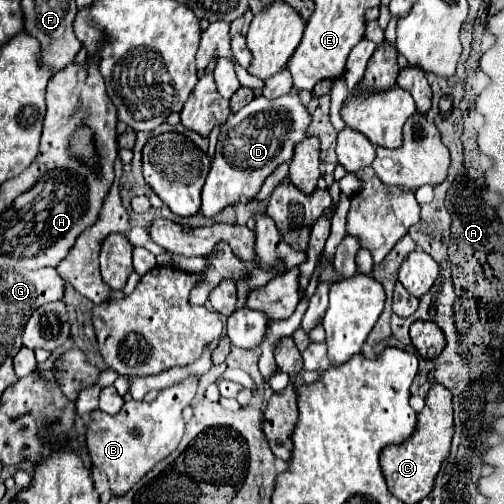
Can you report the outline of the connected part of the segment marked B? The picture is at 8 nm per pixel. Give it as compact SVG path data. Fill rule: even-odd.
M189 375L187 379L183 379L181 383L175 383L167 389L161 389L157 399L147 403L147 401L129 401L123 405L121 413L111 417L103 411L93 411L93 423L89 425L89 431L87 431L87 449L89 449L89 455L93 459L93 465L103 471L107 475L107 481L111 485L111 491L115 497L123 497L135 483L139 483L157 463L161 463L165 457L169 457L181 443L181 437L183 437L183 429L185 429L185 423L183 423L183 417L181 417L181 411L183 407L191 405L191 399L195 397L197 393L197 381L199 377L197 375ZM133 429L139 429L141 431L141 437L133 437L131 431Z

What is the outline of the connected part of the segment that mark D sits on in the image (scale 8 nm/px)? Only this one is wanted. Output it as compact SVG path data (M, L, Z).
M299 93L281 95L277 99L255 97L249 105L233 113L219 133L215 159L211 161L211 171L201 193L201 213L211 219L229 205L253 201L263 181L281 163L291 161L293 149L307 137L309 125L311 113Z

